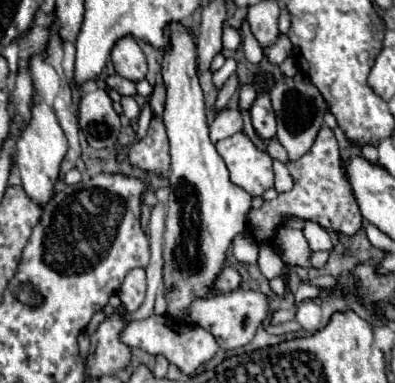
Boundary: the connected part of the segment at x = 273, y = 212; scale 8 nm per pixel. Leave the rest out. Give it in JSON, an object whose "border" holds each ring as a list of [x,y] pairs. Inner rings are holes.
{"border":[[[321,127],[311,151],[307,151],[297,161],[289,161],[285,157],[285,149],[277,139],[269,139],[269,141],[265,141],[265,145],[267,145],[267,153],[273,159],[279,159],[287,165],[287,169],[295,181],[295,187],[287,193],[279,193],[273,201],[265,201],[261,209],[249,211],[249,235],[251,237],[273,239],[275,231],[281,227],[283,215],[297,215],[301,219],[315,221],[325,229],[333,229],[333,231],[339,231],[345,235],[355,235],[359,231],[363,217],[361,217],[361,211],[353,197],[347,173],[343,169],[335,135],[329,127]]]}

